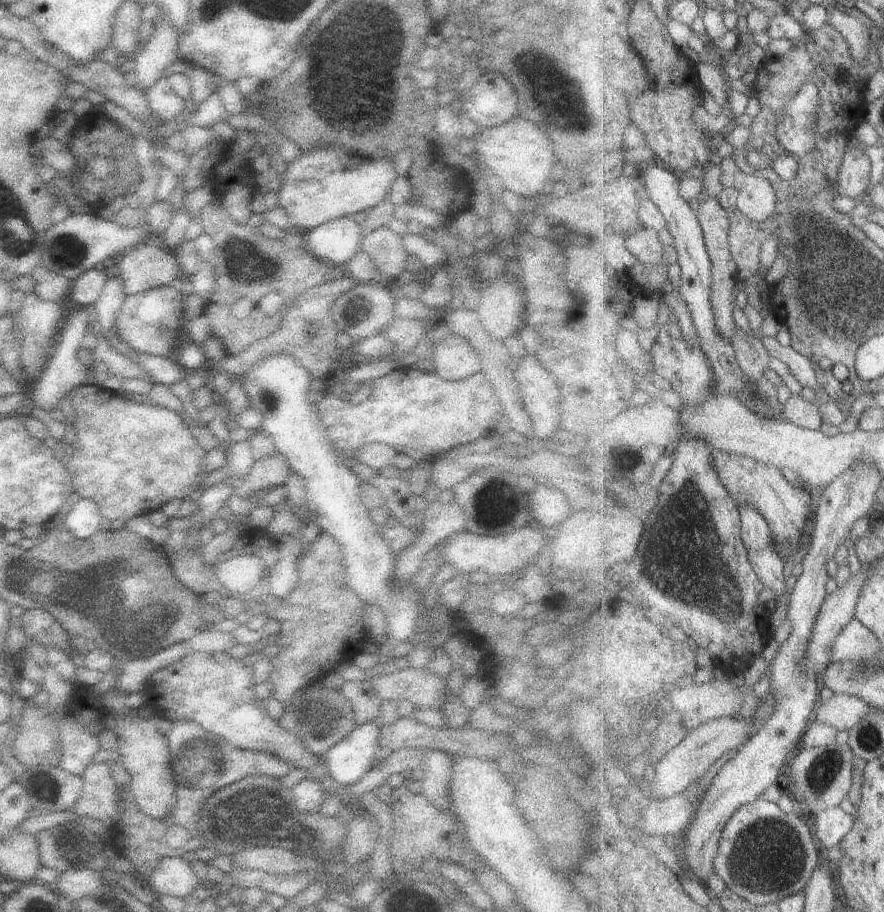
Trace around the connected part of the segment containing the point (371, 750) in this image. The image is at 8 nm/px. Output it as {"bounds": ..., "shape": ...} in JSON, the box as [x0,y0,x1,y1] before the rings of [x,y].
{"bounds":[324,722,380,785],"shape":[[[366,722],[362,726],[356,726],[350,736],[345,736],[324,757],[336,782],[353,785],[372,768],[372,761],[380,746],[380,726],[374,722]]]}

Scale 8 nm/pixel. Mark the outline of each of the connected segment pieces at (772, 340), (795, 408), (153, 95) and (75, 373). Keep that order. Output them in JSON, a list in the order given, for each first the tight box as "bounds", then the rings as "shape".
[{"bounds":[762,336,824,390],"shape":[[[762,336],[762,342],[772,357],[788,366],[788,370],[801,382],[801,386],[809,386],[814,390],[824,389],[818,380],[818,370],[810,358],[800,354],[793,346],[782,344],[777,337]]]},{"bounds":[784,394,825,431],"shape":[[[792,394],[786,403],[784,419],[801,427],[822,431],[825,422],[820,407],[821,402],[818,399],[810,401],[802,394]]]},{"bounds":[146,76,185,121],"shape":[[[168,76],[160,78],[146,95],[153,112],[164,121],[175,119],[185,110],[185,99],[174,92]]]},{"bounds":[29,306,96,415],"shape":[[[80,306],[78,310],[74,310],[72,314],[67,316],[61,327],[60,333],[62,338],[60,342],[56,344],[56,352],[52,356],[52,360],[44,368],[39,380],[35,384],[35,390],[30,397],[29,404],[33,405],[42,415],[43,413],[49,413],[50,410],[58,410],[62,400],[69,396],[69,392],[81,384],[94,384],[96,376],[90,372],[85,364],[80,362],[79,350],[81,349],[80,343],[82,338],[87,334],[89,330],[89,316],[86,311],[86,306]]]}]

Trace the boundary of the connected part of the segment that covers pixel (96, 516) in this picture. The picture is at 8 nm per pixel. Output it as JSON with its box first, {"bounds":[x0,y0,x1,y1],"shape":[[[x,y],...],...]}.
{"bounds":[65,499,106,540],"shape":[[[90,499],[77,501],[76,506],[70,510],[65,522],[68,530],[78,540],[89,540],[103,527],[103,524],[106,524],[106,522],[100,516],[98,506]]]}

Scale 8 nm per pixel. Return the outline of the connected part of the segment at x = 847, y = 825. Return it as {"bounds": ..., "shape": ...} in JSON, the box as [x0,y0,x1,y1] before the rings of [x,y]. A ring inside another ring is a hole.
{"bounds":[816,807,856,848],"shape":[[[832,807],[816,815],[816,832],[823,846],[833,848],[855,829],[856,819],[841,807]]]}

